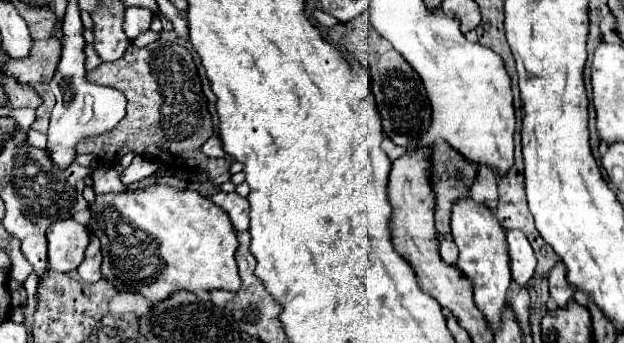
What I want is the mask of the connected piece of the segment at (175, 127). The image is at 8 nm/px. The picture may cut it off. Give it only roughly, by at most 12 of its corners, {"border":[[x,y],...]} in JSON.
{"border":[[129,46],[87,80],[121,90],[127,114],[79,154],[105,166],[143,154],[229,182],[183,46]]}

